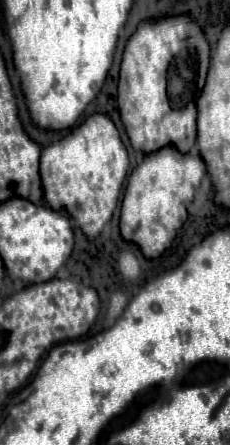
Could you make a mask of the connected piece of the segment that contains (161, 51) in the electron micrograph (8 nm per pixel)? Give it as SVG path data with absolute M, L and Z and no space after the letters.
M165 17L161 21L145 21L127 41L121 73L119 73L119 113L129 135L131 147L141 153L153 153L167 145L177 147L179 153L189 155L195 151L195 115L197 99L205 87L209 67L209 45L201 29L187 17Z

